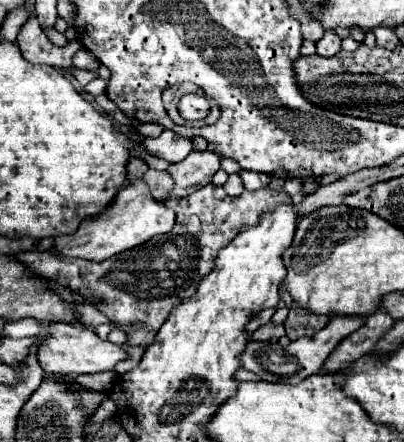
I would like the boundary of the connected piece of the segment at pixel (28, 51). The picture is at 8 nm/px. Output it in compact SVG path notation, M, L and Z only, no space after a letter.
M30 17L24 23L24 29L20 29L18 47L22 51L22 57L30 63L44 63L50 67L72 67L72 55L82 47L78 39L70 41L64 49L50 43L46 33L40 29L36 17Z

